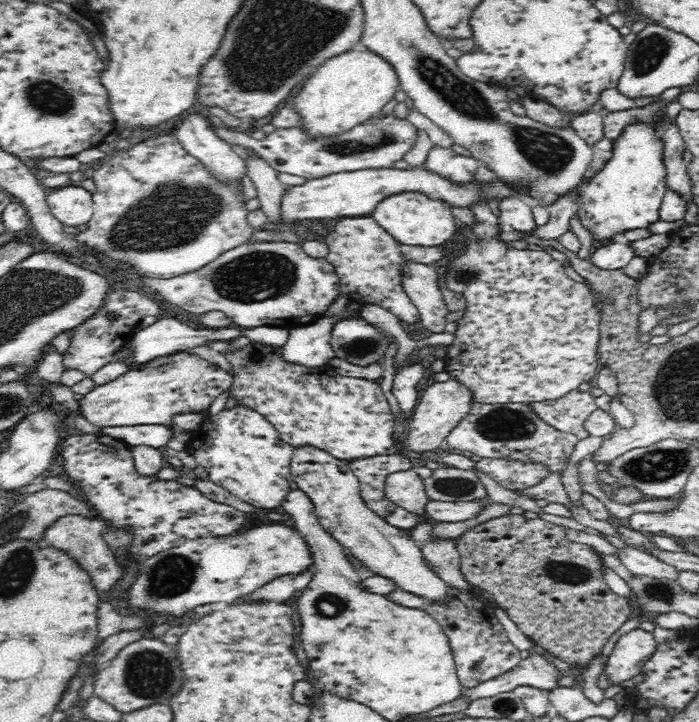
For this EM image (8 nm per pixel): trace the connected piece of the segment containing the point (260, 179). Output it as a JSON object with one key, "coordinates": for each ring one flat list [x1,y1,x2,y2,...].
{"coordinates":[[253,152,244,162,246,163,247,174,256,187,257,197,260,200,260,209,266,213,268,222,281,223,279,214,282,195,286,186,277,180,275,171,262,157]]}

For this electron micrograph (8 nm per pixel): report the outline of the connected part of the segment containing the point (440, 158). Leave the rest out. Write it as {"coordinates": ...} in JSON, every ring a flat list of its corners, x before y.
{"coordinates":[[435,145,428,152,422,167,452,181,454,185,468,185,475,180,480,162,472,156,456,153,451,147,443,148]]}

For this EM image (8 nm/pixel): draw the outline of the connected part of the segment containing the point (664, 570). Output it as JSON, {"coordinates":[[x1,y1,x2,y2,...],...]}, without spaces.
{"coordinates":[[626,545,626,548,618,548,618,559,630,570,633,575,650,576,650,578,676,579,679,571,653,555]]}

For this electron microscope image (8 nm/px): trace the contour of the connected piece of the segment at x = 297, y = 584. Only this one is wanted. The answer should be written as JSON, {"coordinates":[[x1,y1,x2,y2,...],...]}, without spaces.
{"coordinates":[[310,570,306,574,286,574,276,578,273,582,258,588,252,595,242,597,245,602,286,602,298,591,304,591,311,582,313,574]]}

